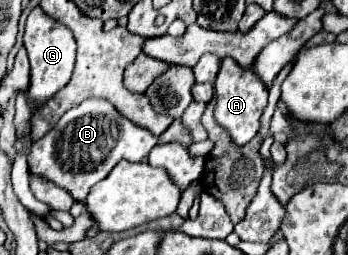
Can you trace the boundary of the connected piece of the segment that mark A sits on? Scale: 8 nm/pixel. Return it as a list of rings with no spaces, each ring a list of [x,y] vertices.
[[[226,57],[222,59],[222,67],[218,71],[218,77],[214,81],[216,91],[216,107],[214,107],[214,119],[228,129],[232,139],[238,145],[246,145],[260,129],[260,115],[268,105],[268,93],[264,89],[264,83],[258,79],[258,75],[250,69],[242,69],[234,59]]]

